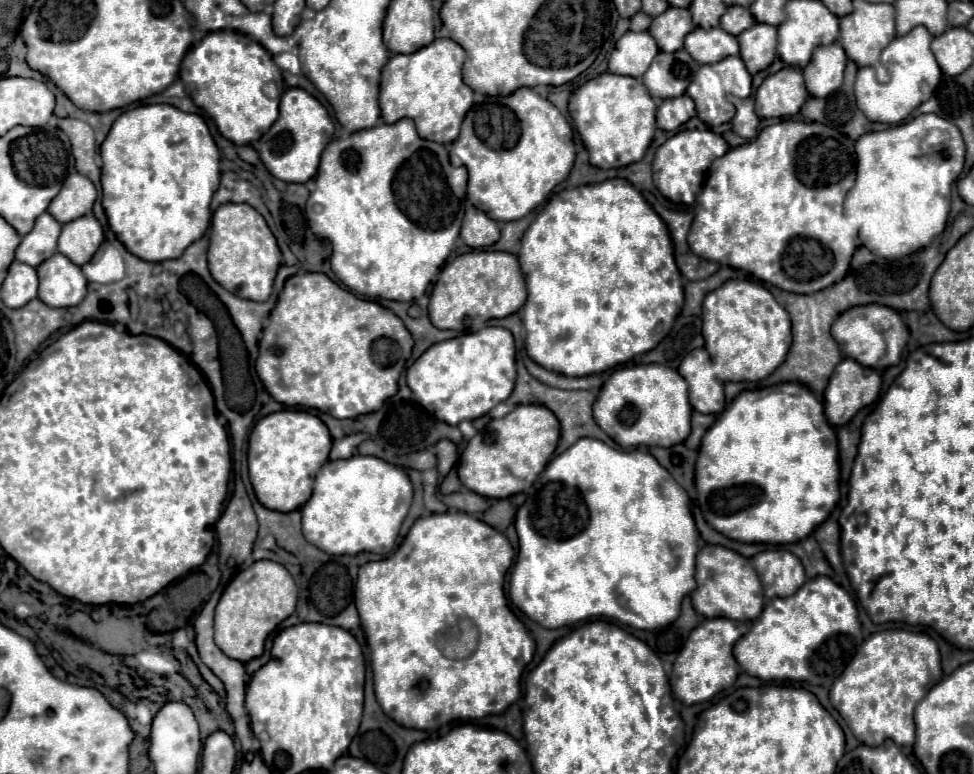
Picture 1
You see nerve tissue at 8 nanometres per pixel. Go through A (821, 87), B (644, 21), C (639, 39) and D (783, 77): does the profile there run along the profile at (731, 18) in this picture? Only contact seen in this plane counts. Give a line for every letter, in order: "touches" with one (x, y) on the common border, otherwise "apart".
A: apart
B: apart
C: apart
D: apart

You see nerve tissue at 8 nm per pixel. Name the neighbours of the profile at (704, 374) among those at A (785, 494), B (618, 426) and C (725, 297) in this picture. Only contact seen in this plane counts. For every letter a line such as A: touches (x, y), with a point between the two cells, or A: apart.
A: touches (723, 408)
B: touches (687, 388)
C: touches (712, 366)

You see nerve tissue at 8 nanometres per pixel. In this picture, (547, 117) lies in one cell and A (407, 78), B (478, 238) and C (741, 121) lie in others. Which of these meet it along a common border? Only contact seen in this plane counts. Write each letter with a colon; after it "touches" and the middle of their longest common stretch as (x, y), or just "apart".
A: touches (460, 127)
B: touches (484, 212)
C: apart

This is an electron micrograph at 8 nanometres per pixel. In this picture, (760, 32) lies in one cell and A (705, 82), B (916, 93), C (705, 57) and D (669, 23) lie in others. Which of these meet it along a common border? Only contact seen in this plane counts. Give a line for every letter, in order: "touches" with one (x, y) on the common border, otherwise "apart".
A: touches (745, 65)
B: apart
C: touches (738, 45)
D: apart

